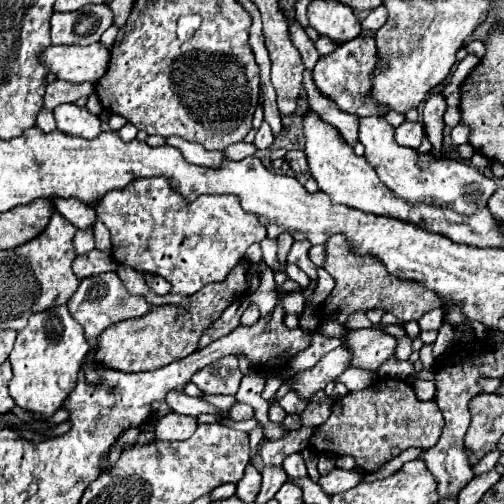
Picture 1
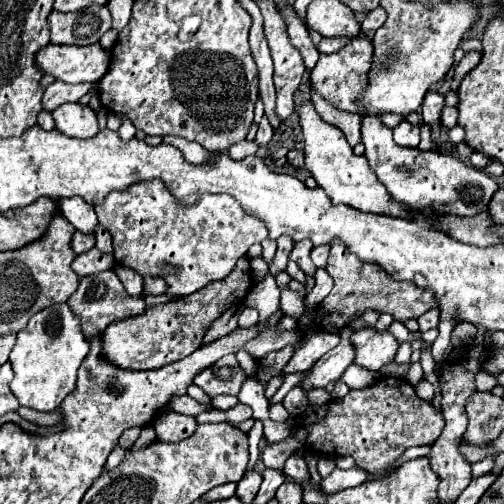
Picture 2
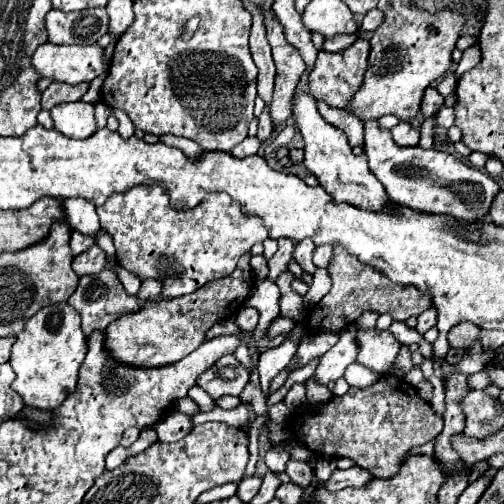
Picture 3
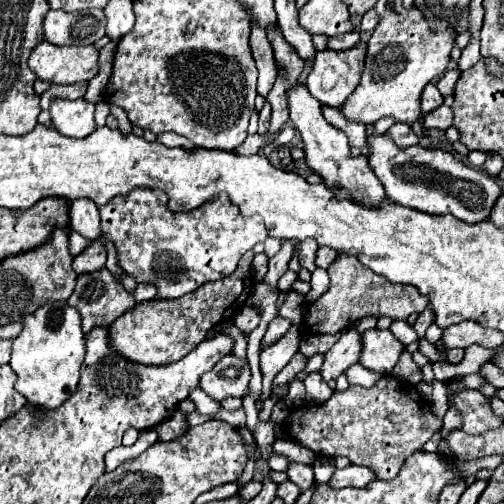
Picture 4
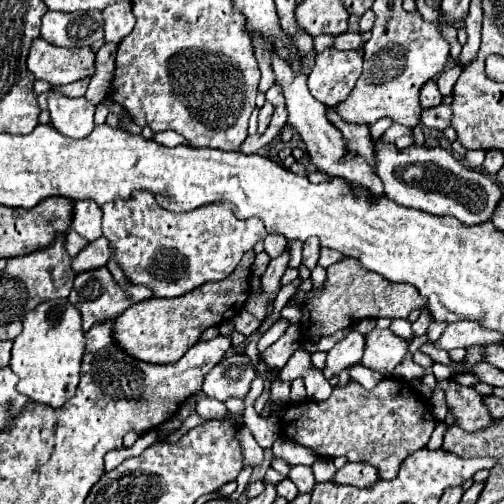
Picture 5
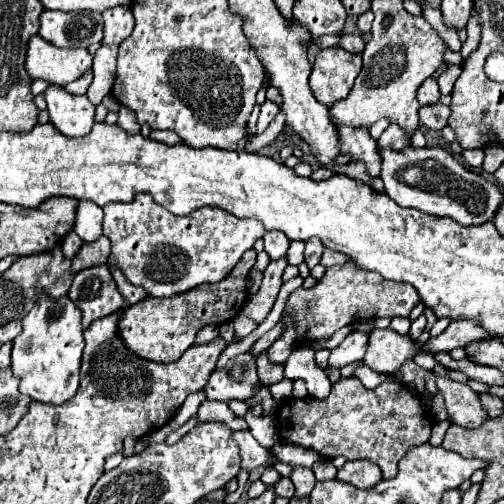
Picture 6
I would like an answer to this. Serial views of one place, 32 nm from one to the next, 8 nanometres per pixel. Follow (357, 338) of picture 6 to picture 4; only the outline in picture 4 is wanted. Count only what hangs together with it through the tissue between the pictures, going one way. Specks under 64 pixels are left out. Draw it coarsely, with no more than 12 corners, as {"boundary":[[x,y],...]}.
{"boundary":[[356,328],[324,354],[320,374],[338,378],[360,360],[362,340]]}

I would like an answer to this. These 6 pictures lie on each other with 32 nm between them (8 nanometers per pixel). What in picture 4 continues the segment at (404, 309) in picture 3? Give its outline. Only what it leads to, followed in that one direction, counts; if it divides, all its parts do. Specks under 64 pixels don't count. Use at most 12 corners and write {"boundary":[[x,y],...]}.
{"boundary":[[340,254],[306,304],[310,334],[364,316],[406,320],[428,298]]}

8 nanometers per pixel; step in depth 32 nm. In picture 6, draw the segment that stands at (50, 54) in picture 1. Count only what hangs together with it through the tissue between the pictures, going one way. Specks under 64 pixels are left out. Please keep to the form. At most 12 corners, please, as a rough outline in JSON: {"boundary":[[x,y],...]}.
{"boundary":[[32,36],[26,72],[66,86],[92,66],[84,48]]}

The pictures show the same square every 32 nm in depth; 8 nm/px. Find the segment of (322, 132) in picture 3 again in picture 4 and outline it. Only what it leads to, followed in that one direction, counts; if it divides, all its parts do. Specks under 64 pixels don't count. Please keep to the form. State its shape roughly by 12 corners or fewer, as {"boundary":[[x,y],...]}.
{"boundary":[[296,80],[290,122],[308,166],[340,196],[380,204],[384,186],[366,156],[326,122],[322,104]]}

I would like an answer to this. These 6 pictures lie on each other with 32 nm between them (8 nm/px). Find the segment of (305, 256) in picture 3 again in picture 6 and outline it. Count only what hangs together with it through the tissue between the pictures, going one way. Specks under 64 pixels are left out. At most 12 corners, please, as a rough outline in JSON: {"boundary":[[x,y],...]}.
{"boundary":[[320,238],[306,242],[304,260],[308,268],[314,268],[324,252]]}

